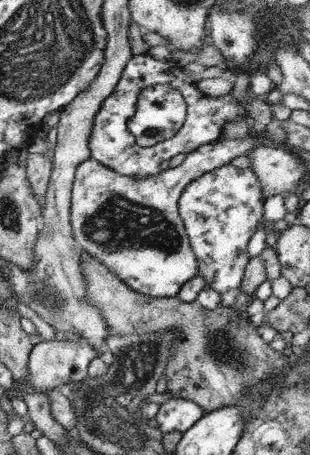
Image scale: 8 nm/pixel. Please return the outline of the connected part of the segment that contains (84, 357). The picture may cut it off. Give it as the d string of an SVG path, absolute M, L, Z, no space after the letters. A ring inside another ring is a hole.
M79 339L75 343L69 341L44 341L34 342L27 361L27 383L33 385L37 391L49 392L54 388L69 383L69 381L80 381L86 375L86 368L91 359L97 356L97 349Z

